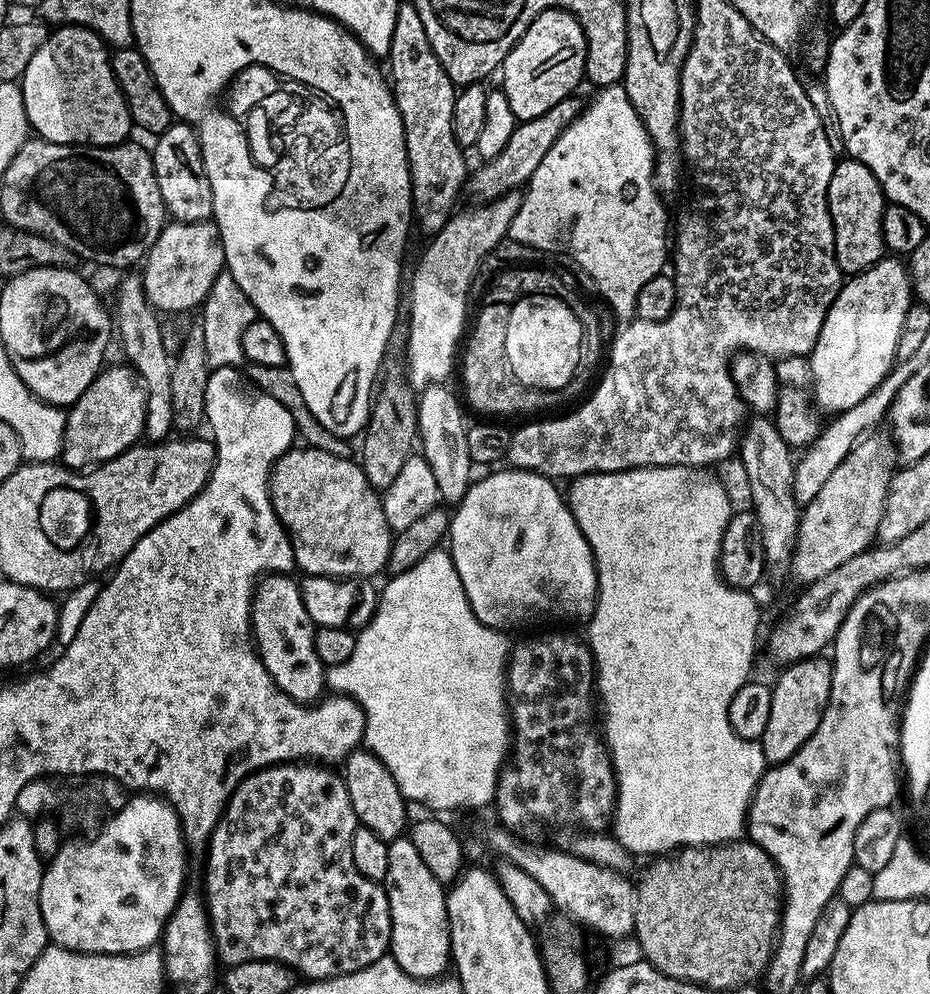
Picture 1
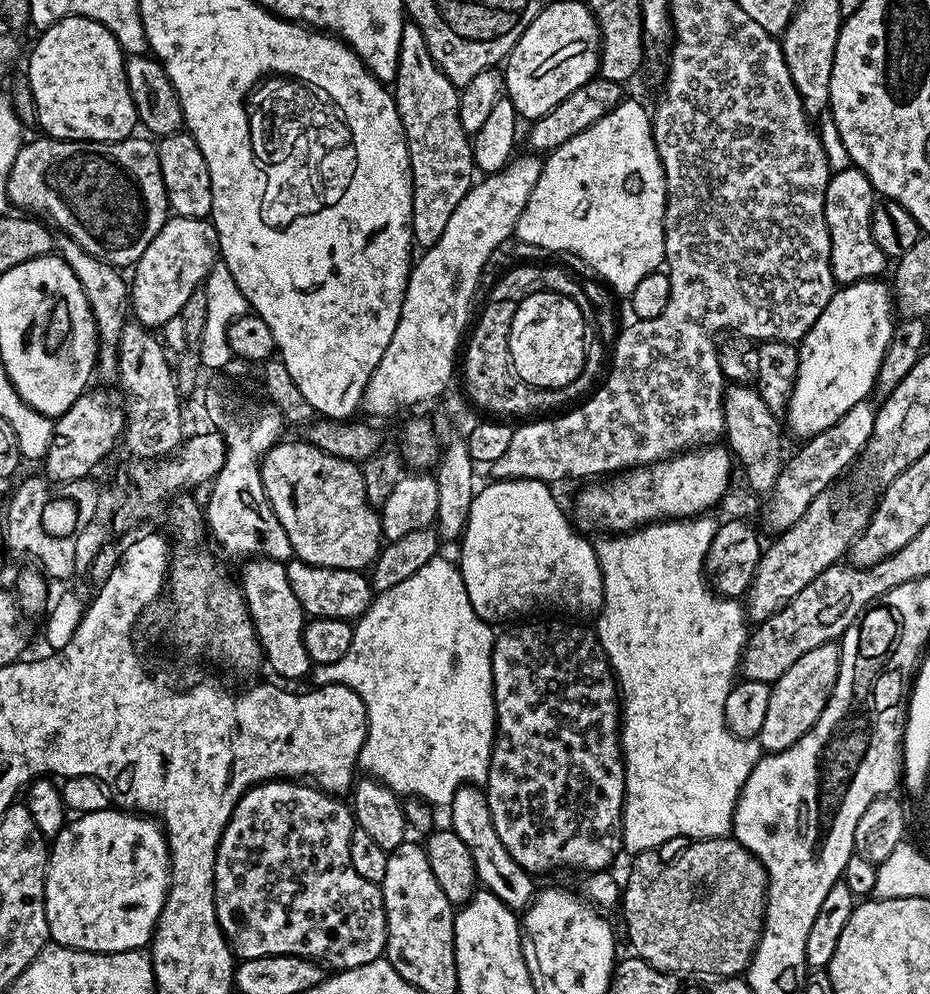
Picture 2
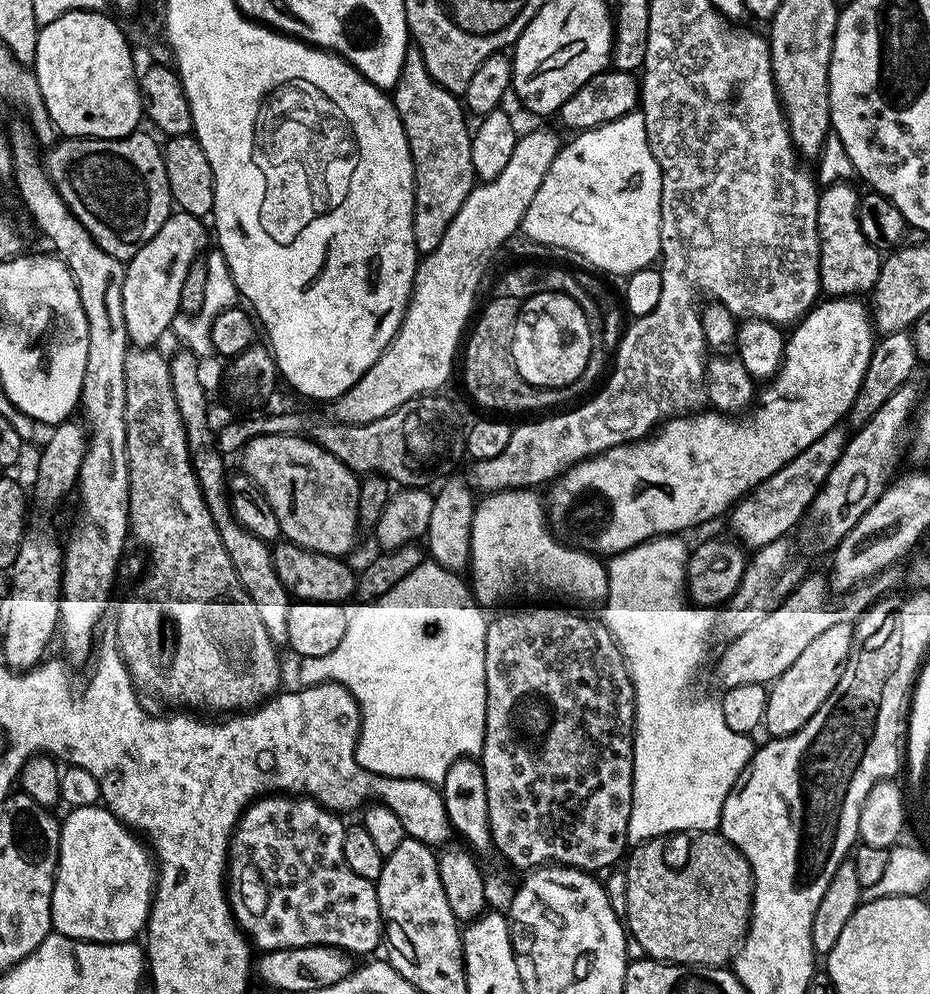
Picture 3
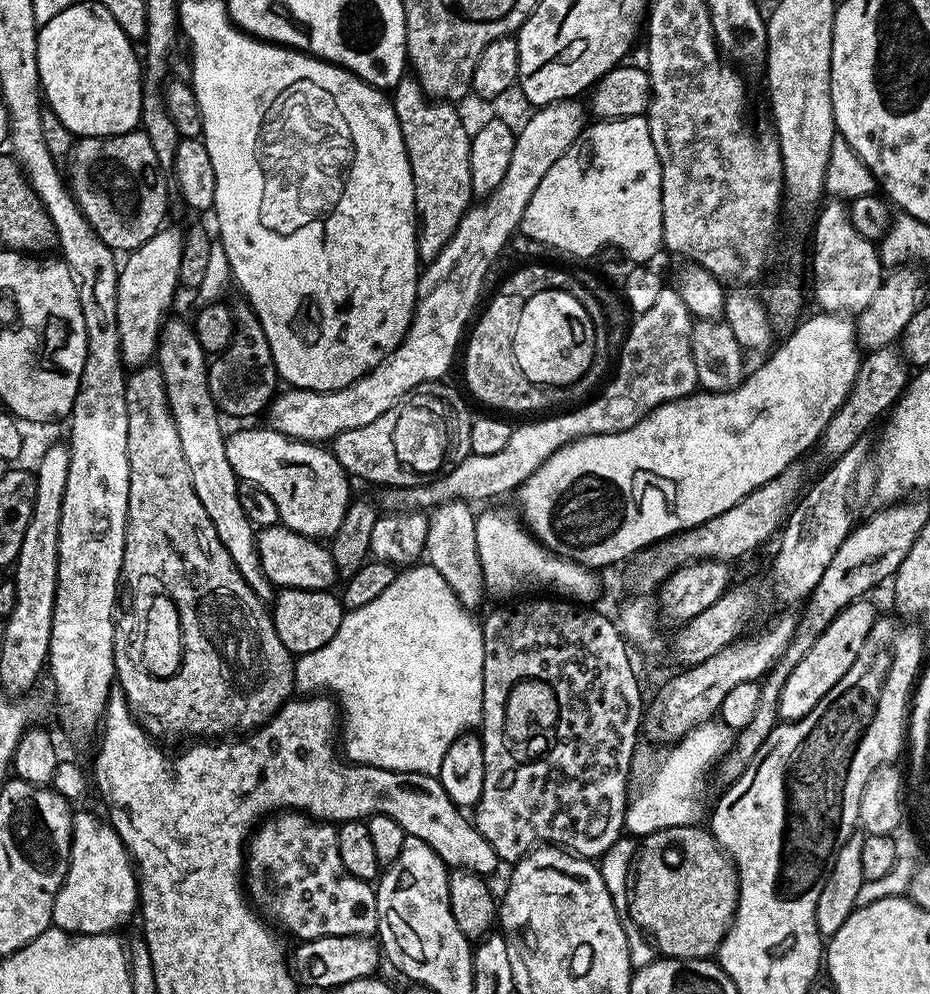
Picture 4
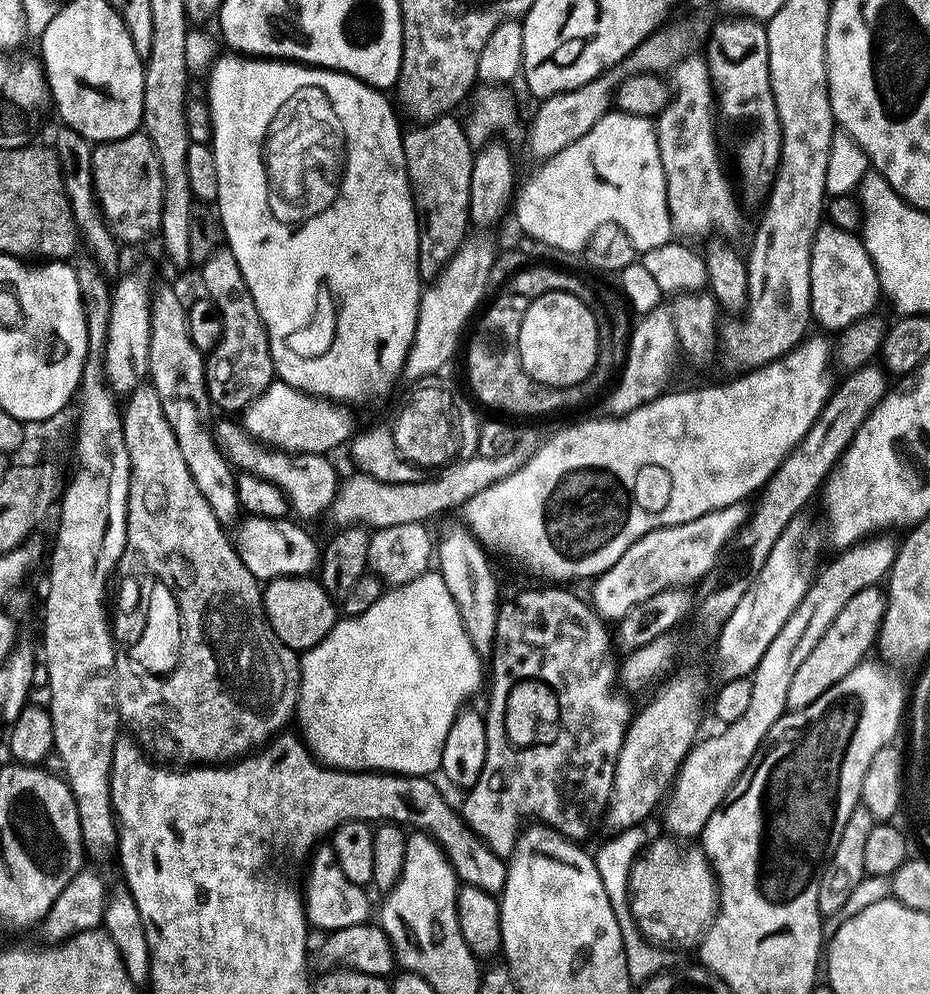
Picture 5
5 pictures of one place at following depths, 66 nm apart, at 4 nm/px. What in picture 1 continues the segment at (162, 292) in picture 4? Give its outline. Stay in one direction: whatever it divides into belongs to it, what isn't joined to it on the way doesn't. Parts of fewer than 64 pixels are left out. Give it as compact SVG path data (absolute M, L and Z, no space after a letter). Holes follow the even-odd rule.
M215 222L165 223L159 238L142 261L146 298L160 314L199 309L210 294L210 286L214 286L214 278L218 278L218 274L225 268L224 247Z

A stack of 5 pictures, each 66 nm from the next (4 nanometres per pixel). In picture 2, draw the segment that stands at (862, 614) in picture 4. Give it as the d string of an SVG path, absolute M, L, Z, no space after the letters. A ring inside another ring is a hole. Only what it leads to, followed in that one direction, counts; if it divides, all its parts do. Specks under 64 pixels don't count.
M839 643L823 644L810 654L802 654L786 674L782 674L771 685L772 693L770 694L770 707L766 709L766 718L762 721L762 730L758 737L761 749L765 753L781 752L802 734L806 734L818 722L834 686L838 682L840 673L840 646Z

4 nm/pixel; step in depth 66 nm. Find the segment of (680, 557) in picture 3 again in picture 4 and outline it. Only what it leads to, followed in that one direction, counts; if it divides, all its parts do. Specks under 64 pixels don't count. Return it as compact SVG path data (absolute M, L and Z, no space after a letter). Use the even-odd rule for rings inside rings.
M709 722L699 724L690 730L664 756L664 761L656 768L652 781L631 797L628 813L624 819L625 829L633 837L643 838L667 828L677 828L687 824L696 824L704 812L704 779L708 771L715 769L723 761L734 743L733 733L725 724Z

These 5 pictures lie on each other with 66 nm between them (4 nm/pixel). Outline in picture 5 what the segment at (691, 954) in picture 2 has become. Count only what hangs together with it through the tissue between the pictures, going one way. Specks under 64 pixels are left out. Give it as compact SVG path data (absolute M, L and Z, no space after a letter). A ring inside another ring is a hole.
M649 839L632 864L628 886L632 914L644 936L657 945L695 949L718 911L716 873L703 847L683 848L679 839L664 839L668 840Z

